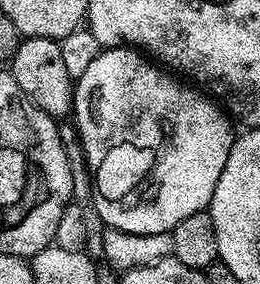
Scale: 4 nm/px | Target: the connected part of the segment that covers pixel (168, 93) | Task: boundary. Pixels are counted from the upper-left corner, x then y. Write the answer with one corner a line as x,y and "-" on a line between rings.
132,47
102,48
91,67
76,78
71,113
77,116
85,161
93,172
93,205
102,226
135,235
155,235
170,232
187,215
208,210
215,183
219,183
227,155
231,155
234,122
216,100
180,83
185,84

